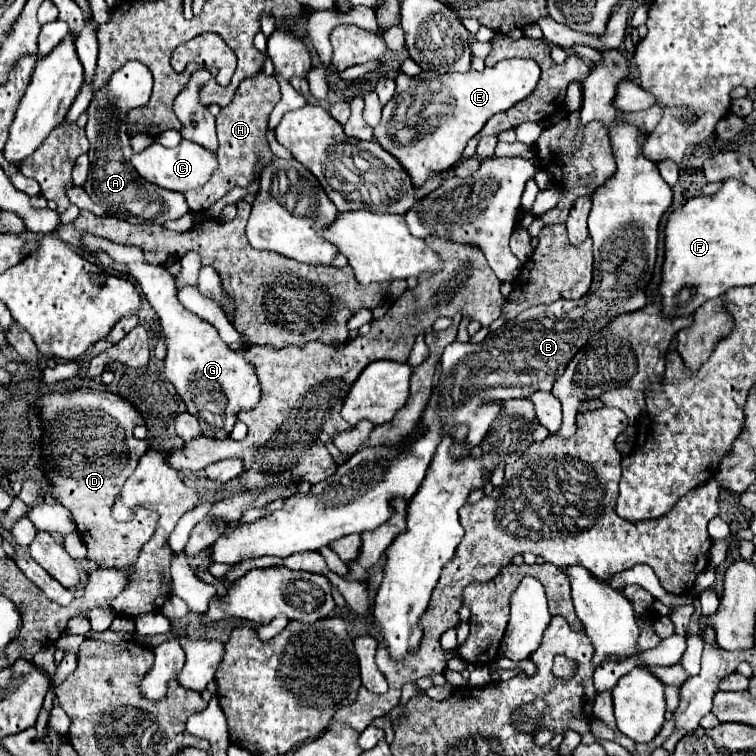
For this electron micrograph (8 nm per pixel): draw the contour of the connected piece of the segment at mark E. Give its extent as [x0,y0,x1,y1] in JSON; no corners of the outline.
[375,58,539,188]

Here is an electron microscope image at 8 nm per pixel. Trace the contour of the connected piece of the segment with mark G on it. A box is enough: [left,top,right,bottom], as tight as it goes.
[85,236,259,440]

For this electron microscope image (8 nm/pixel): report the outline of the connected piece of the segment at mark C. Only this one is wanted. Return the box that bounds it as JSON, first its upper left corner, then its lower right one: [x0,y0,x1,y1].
[131,140,217,192]

